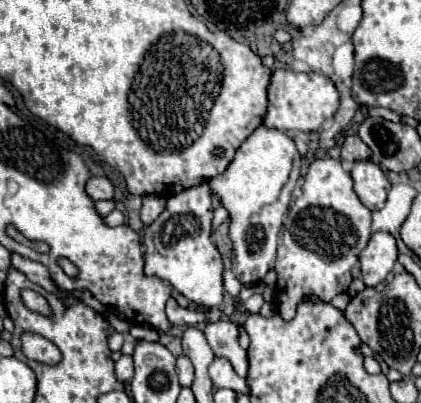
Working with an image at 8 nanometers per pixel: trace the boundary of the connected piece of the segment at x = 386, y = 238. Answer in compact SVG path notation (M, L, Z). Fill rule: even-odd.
M373 233L367 247L361 251L359 263L363 273L363 283L367 287L375 287L393 269L397 261L397 243L391 233Z

